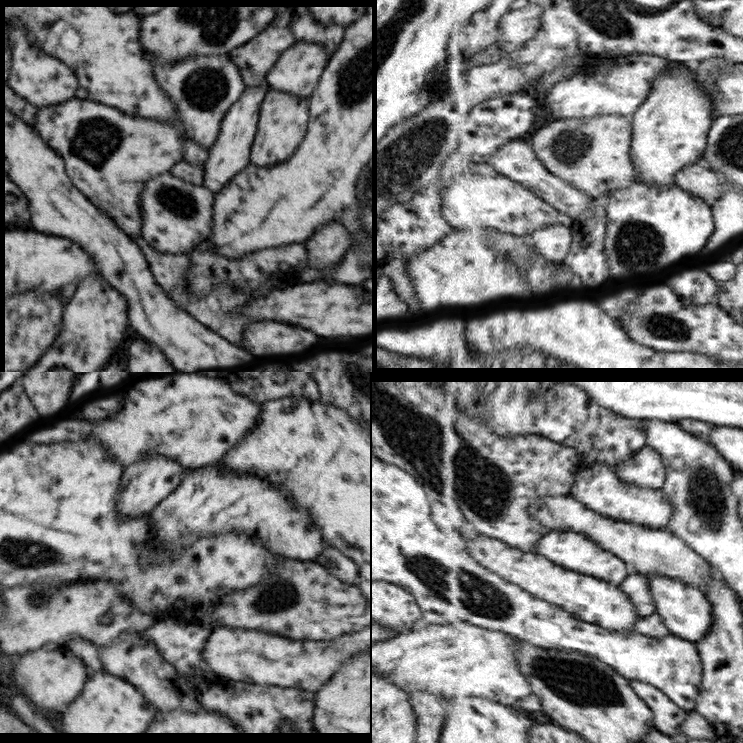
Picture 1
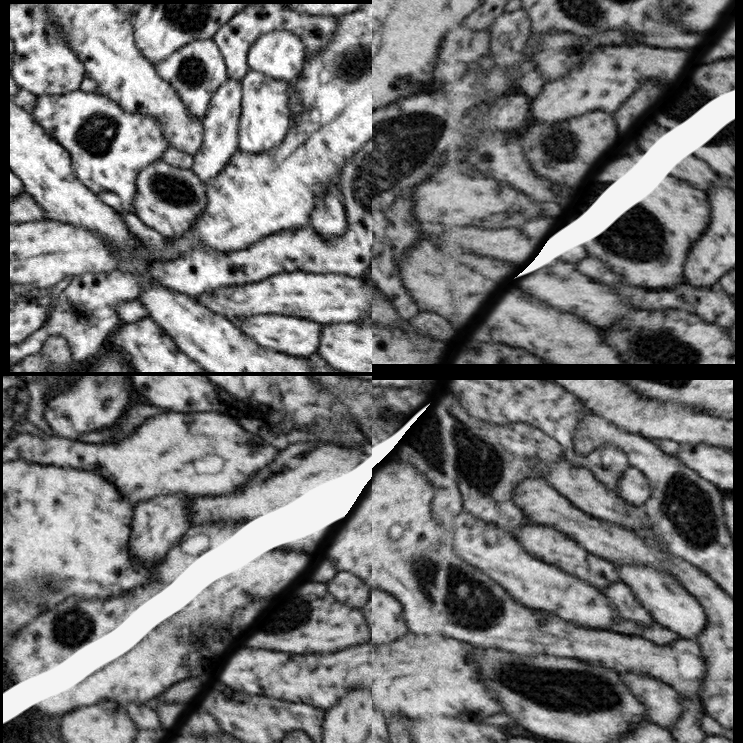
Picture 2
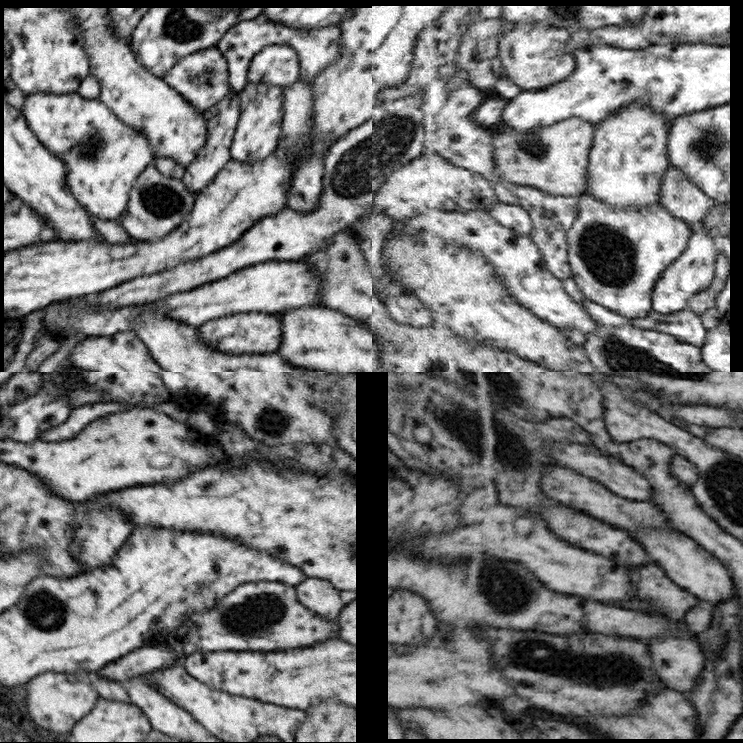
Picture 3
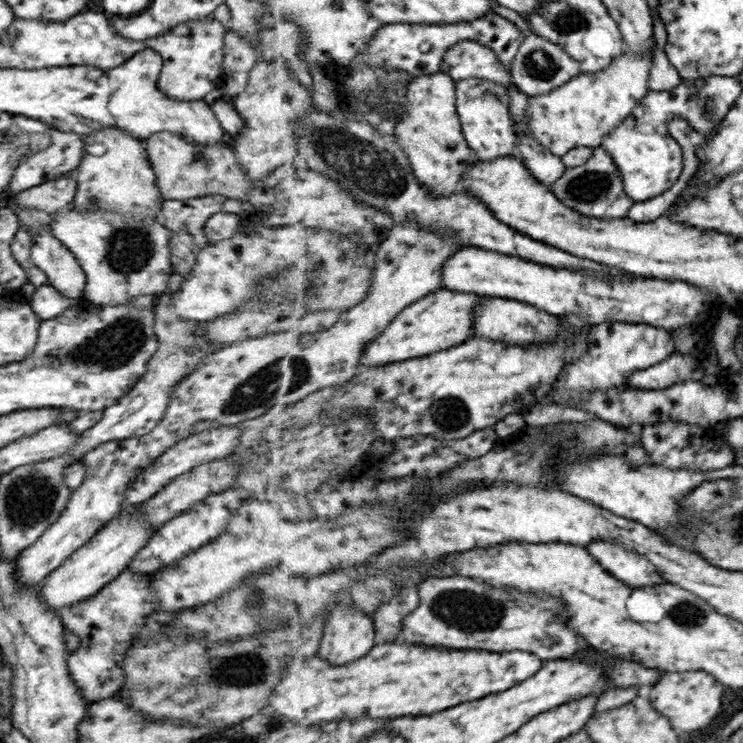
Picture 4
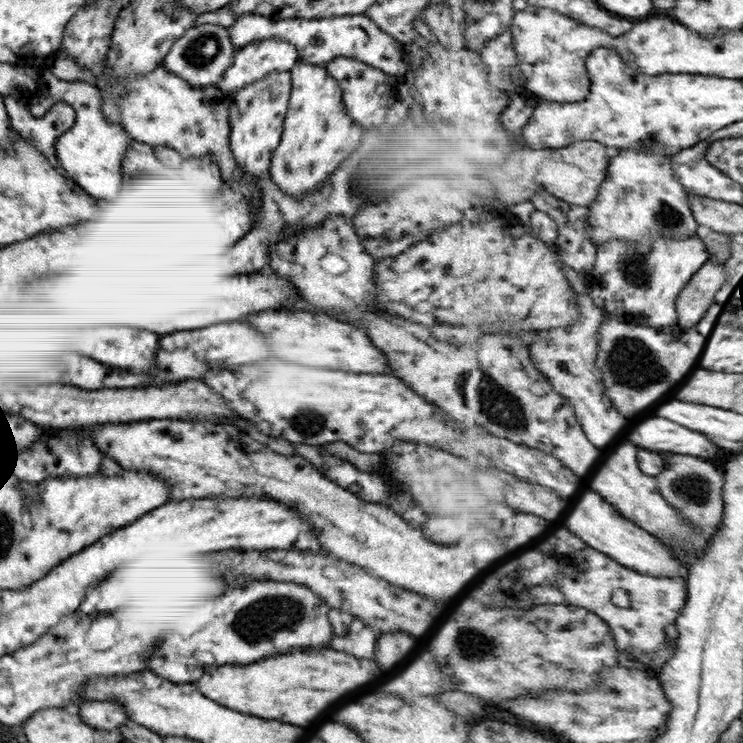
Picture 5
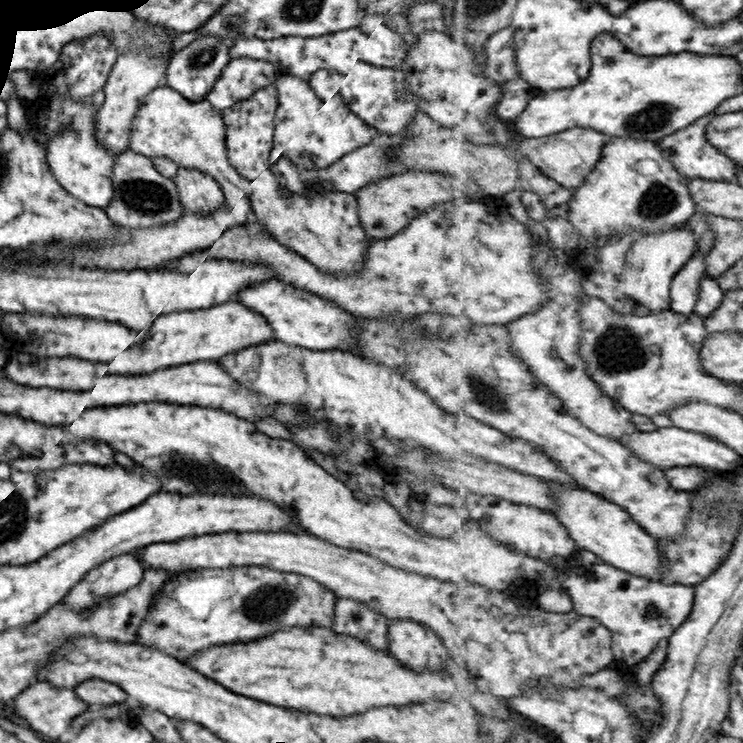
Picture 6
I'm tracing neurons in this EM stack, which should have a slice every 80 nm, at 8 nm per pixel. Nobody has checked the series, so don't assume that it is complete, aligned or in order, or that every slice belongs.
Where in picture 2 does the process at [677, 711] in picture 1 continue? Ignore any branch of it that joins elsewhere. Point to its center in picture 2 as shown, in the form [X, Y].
[665, 707]

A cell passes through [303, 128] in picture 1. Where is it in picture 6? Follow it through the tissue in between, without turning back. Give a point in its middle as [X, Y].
[249, 126]

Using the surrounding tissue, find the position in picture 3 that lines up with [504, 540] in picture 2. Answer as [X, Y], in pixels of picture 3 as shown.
[542, 529]

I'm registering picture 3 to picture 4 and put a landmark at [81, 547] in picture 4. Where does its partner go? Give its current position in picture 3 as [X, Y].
[683, 536]

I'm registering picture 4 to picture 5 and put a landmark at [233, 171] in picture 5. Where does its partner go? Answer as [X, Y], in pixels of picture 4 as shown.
[511, 165]

